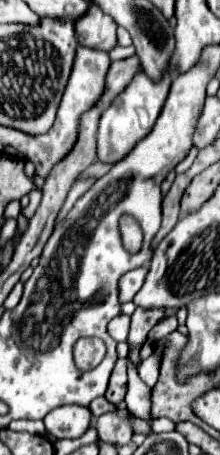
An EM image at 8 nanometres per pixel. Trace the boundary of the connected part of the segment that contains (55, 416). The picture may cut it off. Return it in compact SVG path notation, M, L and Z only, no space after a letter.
M62 406L46 414L44 426L56 438L78 438L90 426L92 414L84 406Z

